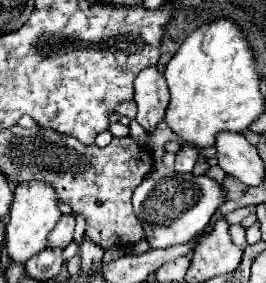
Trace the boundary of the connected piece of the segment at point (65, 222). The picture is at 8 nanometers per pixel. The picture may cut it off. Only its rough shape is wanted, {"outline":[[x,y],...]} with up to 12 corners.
{"outline":[[62,215],[48,235],[48,249],[72,243],[74,215]]}

